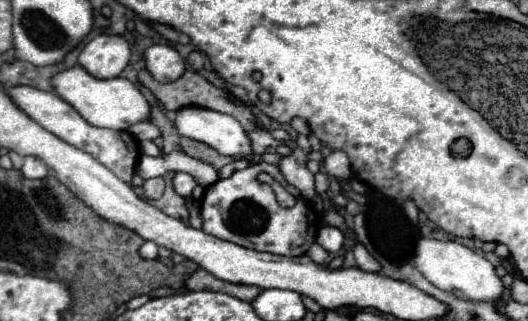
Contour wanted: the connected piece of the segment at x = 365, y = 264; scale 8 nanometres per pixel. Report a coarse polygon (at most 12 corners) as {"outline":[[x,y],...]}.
{"outline":[[355,243],[353,255],[363,271],[379,271],[379,261],[371,259],[361,243]]}

